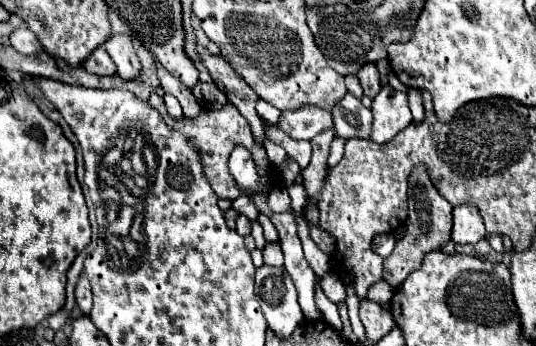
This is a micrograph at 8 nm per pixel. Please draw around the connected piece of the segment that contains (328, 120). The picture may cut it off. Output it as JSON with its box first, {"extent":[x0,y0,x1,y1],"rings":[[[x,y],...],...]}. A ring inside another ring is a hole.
{"extent":[278,107,332,139],"rings":[[[298,107],[296,111],[282,111],[278,127],[292,139],[314,139],[320,131],[332,125],[332,115],[320,107]]]}

